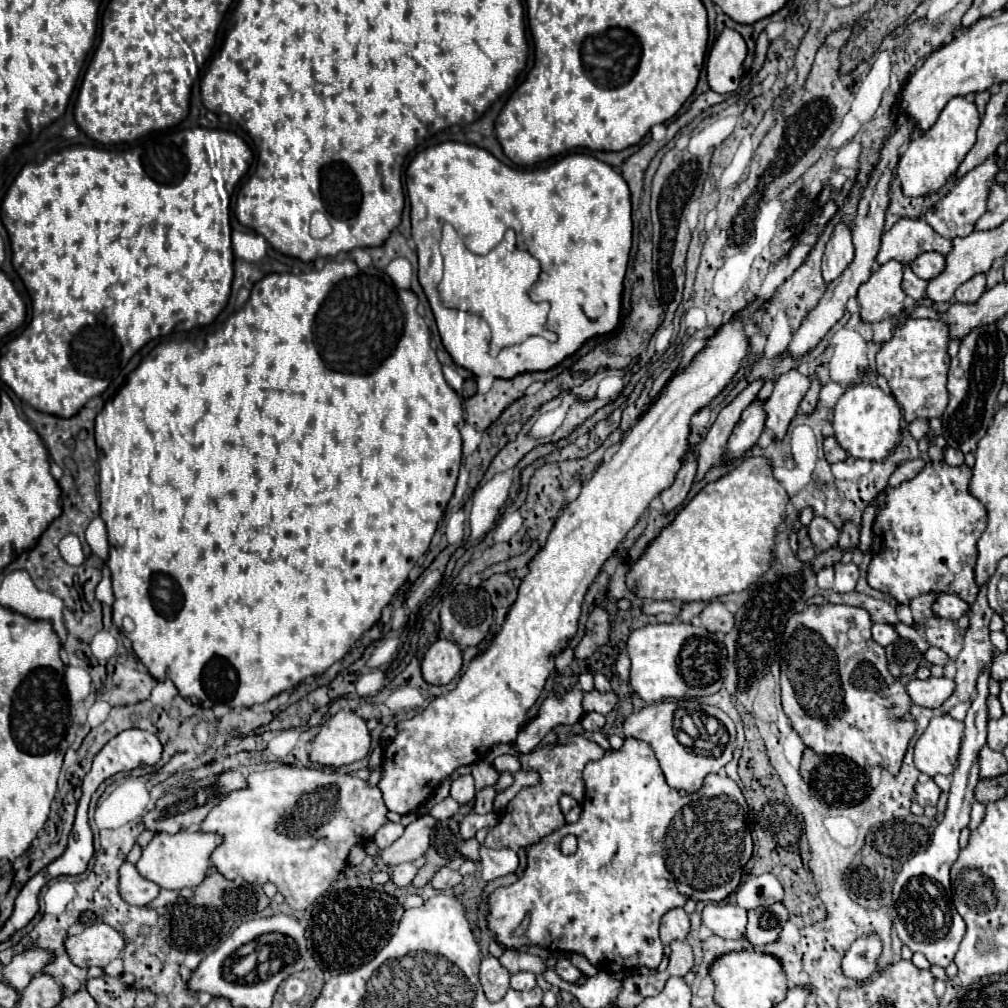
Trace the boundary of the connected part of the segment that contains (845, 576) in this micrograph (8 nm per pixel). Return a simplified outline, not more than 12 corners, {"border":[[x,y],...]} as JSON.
{"border":[[854,563],[834,565],[836,593],[852,593],[858,581]]}

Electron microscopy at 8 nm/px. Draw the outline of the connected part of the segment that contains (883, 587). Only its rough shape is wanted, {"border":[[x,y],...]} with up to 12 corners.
{"border":[[972,469],[886,487],[868,585],[974,603],[986,507]]}

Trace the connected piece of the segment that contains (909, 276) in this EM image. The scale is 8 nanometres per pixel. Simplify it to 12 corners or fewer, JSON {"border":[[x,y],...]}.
{"border":[[904,269],[902,289],[920,301],[926,297],[926,281]]}

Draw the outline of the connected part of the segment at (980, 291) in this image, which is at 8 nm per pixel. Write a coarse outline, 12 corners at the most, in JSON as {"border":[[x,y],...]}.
{"border":[[974,275],[956,289],[958,303],[972,305],[986,291],[986,275]]}

